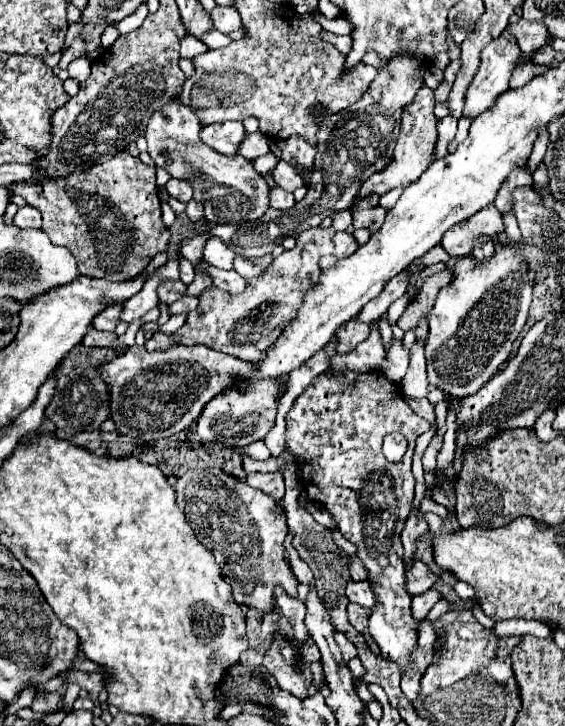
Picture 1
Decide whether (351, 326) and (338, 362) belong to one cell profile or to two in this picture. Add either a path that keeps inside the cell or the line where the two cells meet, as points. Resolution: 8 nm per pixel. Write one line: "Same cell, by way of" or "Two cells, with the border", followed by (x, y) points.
Two cells, with the border (336, 354), (350, 353), (357, 345), (366, 341), (370, 335), (370, 324)

